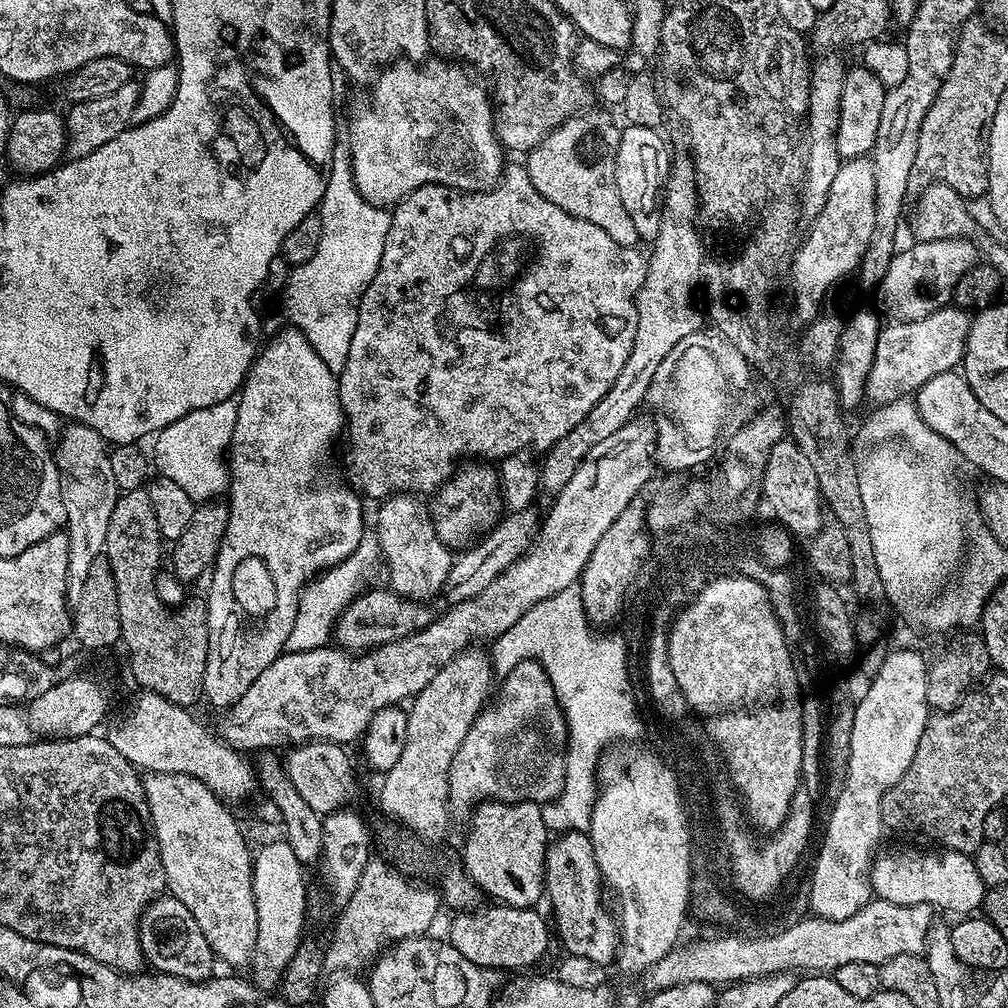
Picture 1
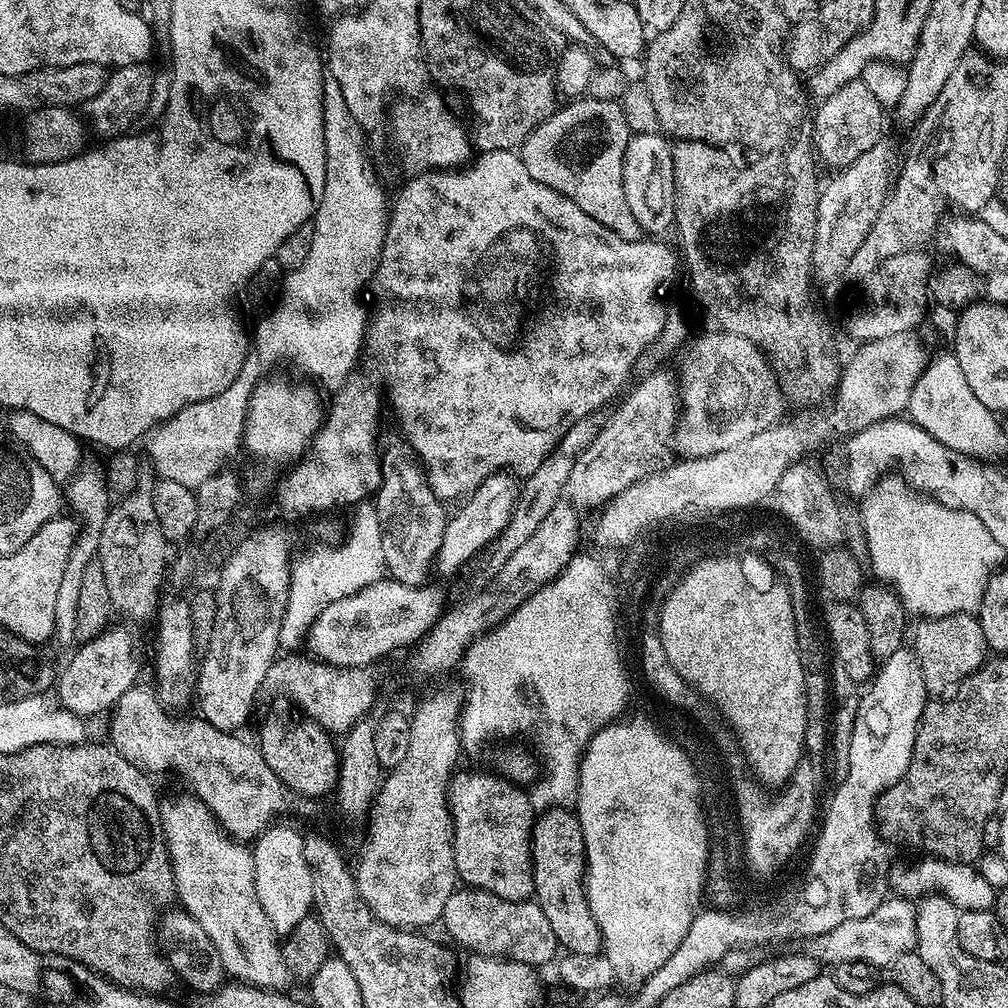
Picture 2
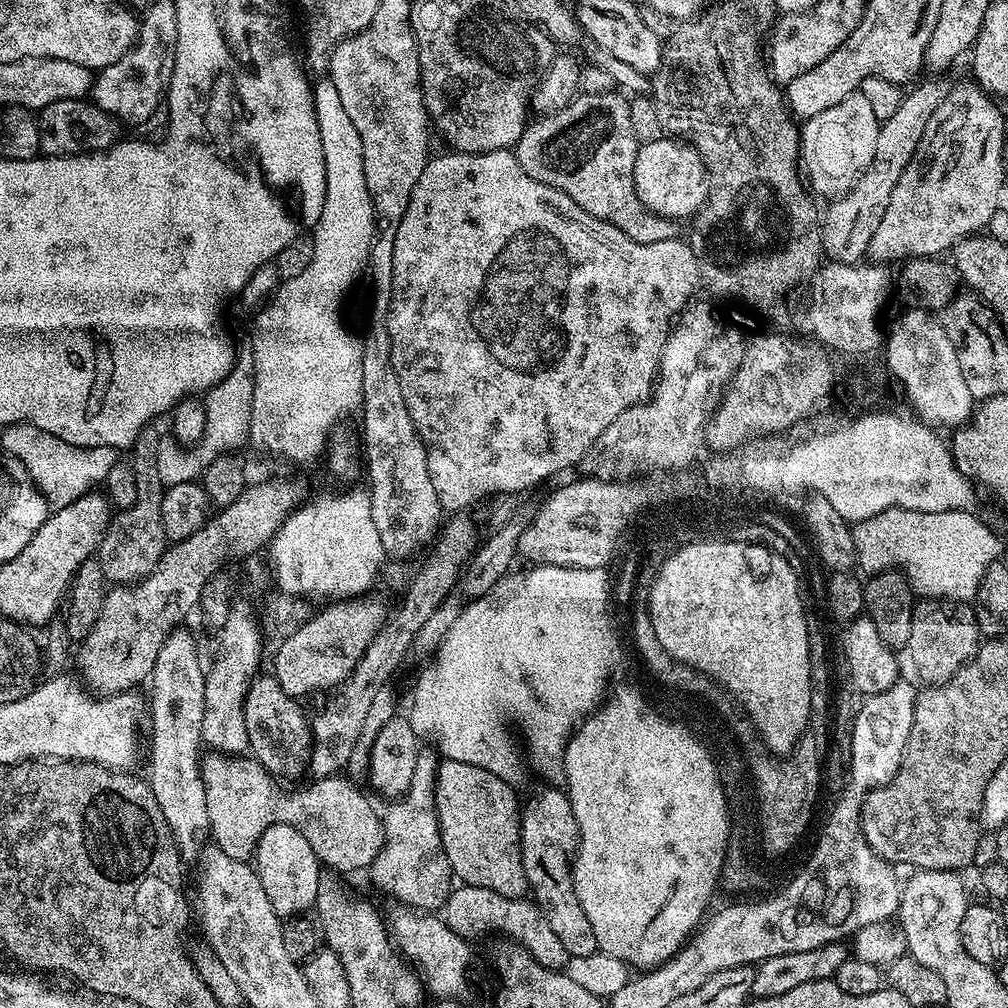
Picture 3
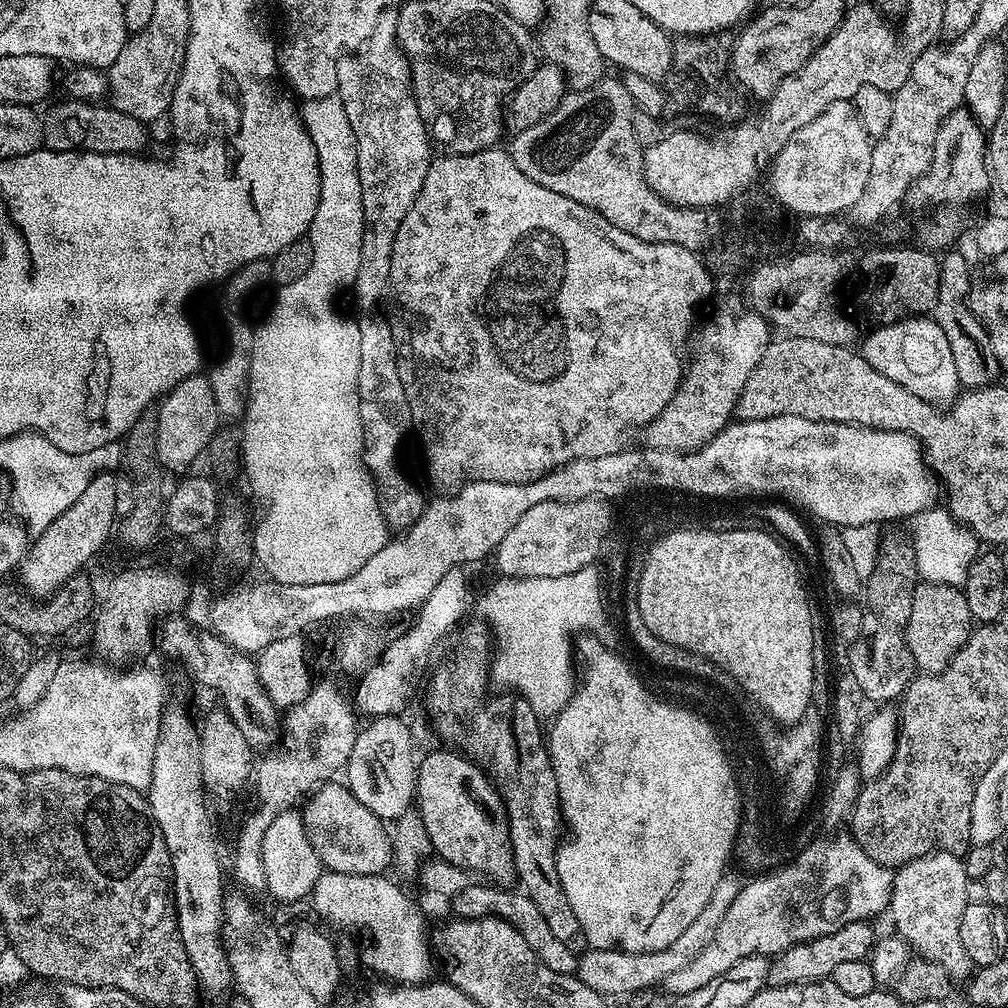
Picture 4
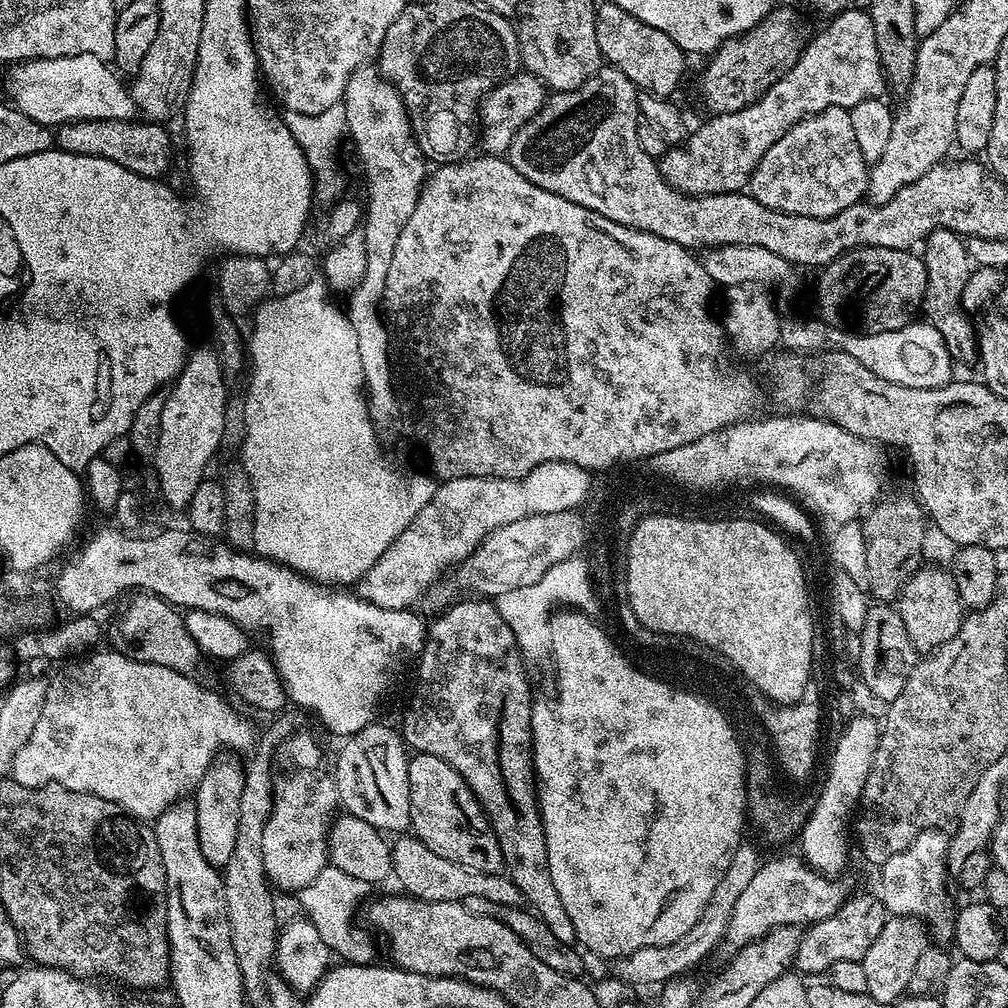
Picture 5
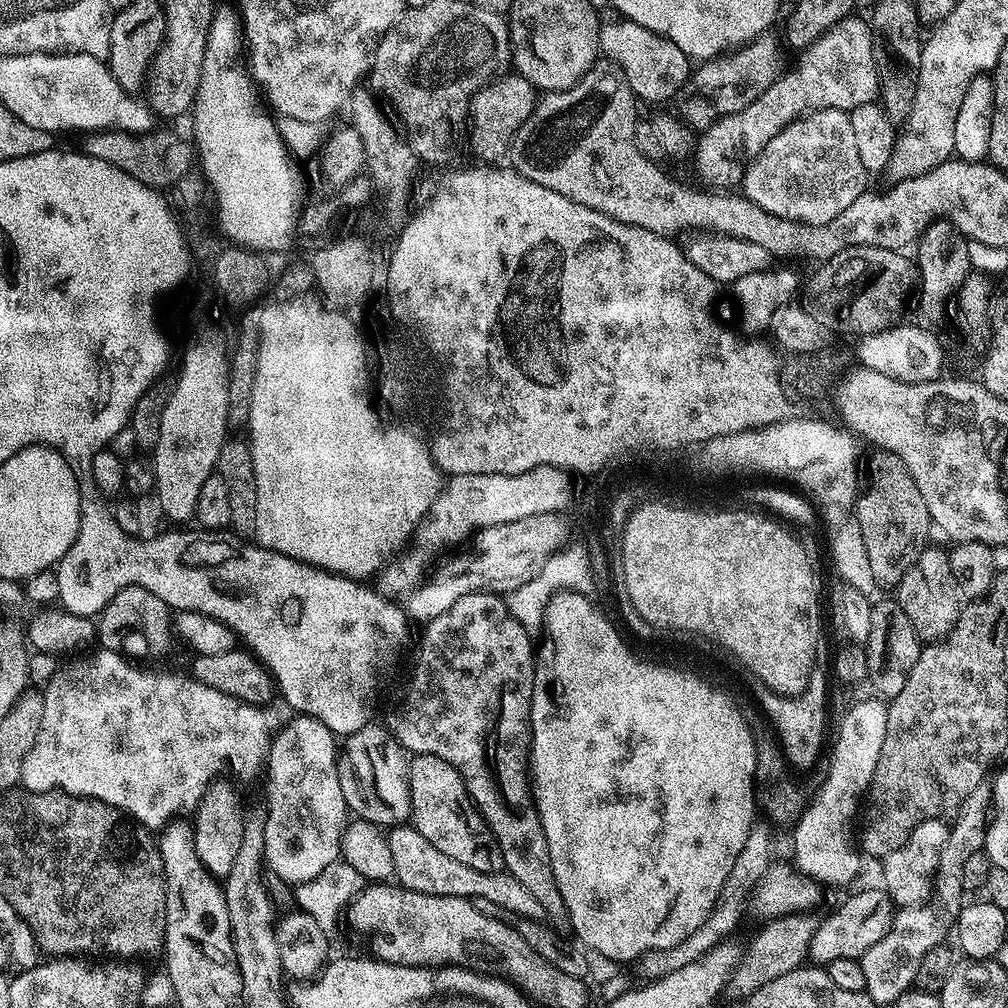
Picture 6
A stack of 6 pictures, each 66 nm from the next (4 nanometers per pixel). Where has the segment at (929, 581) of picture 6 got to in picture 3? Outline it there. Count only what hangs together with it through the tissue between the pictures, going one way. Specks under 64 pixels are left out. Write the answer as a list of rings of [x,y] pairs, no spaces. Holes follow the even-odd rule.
[[[940,598],[923,601],[924,608],[913,607],[910,638],[906,654],[912,659],[918,675],[928,686],[945,684],[964,663],[976,654],[982,643],[982,633],[976,621],[976,609],[971,603]]]

